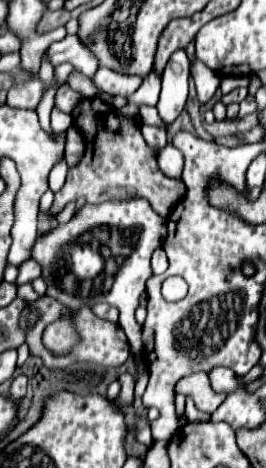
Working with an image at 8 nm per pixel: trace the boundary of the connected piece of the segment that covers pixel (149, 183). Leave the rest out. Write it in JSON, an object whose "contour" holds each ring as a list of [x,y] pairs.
{"contour":[[[98,97],[80,99],[80,103],[72,111],[74,125],[80,129],[86,149],[76,167],[68,169],[64,189],[54,195],[54,203],[50,207],[52,215],[58,215],[70,201],[78,201],[80,197],[86,199],[90,205],[100,205],[106,201],[124,201],[132,197],[144,197],[150,201],[152,209],[166,217],[174,209],[174,205],[184,195],[184,185],[166,177],[158,169],[156,151],[144,141],[140,133],[140,123],[120,117],[114,111],[114,119],[106,119],[110,107],[100,101]]]}

